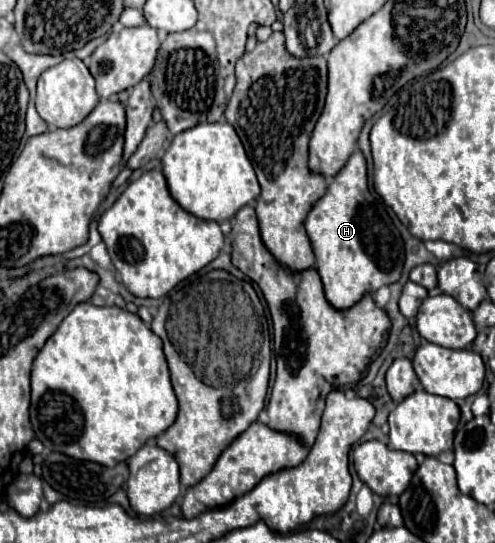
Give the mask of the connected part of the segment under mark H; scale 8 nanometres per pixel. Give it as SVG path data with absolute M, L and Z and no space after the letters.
M358 149L352 153L346 167L330 181L326 195L312 207L304 227L314 249L316 271L322 279L324 295L330 301L330 305L334 305L334 309L350 309L350 305L356 305L366 293L374 293L382 285L392 285L400 279L404 267L404 243L384 203L374 199L368 191L366 159Z

